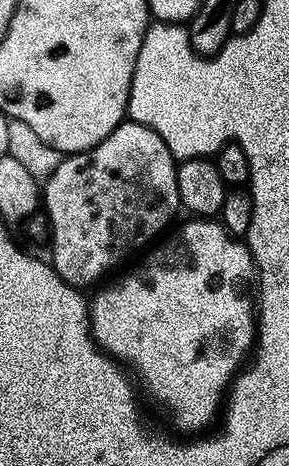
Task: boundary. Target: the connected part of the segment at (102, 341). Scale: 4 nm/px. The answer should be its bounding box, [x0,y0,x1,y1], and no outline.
[88,218,256,434]

